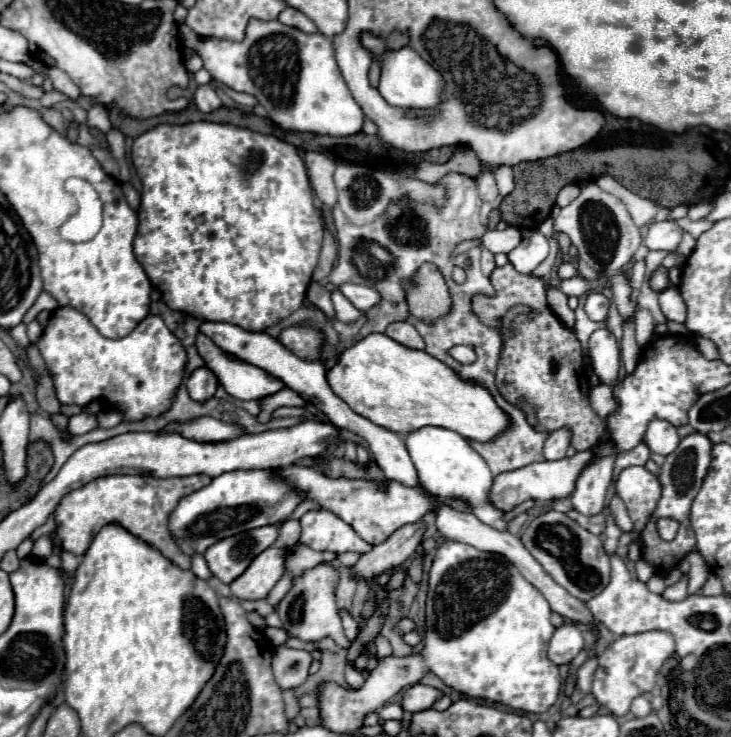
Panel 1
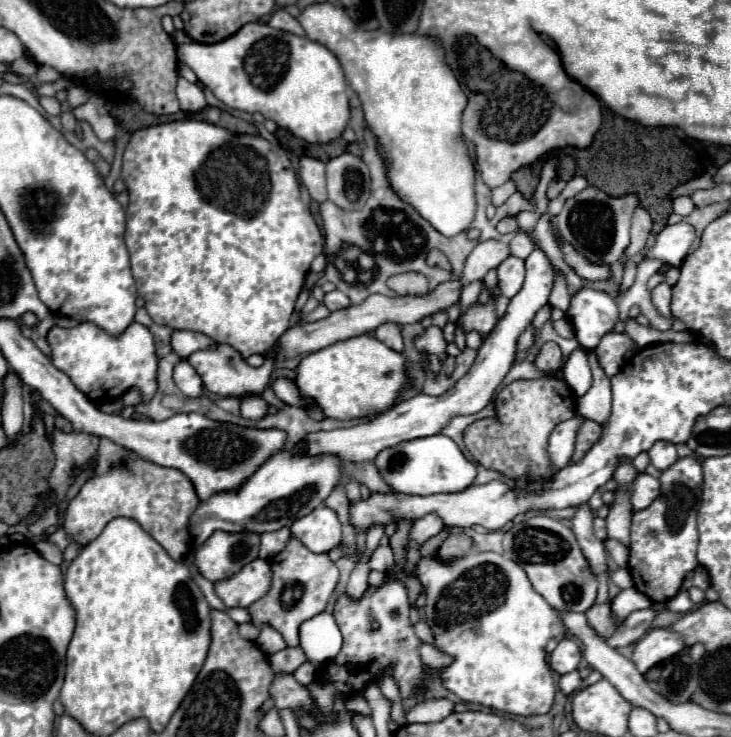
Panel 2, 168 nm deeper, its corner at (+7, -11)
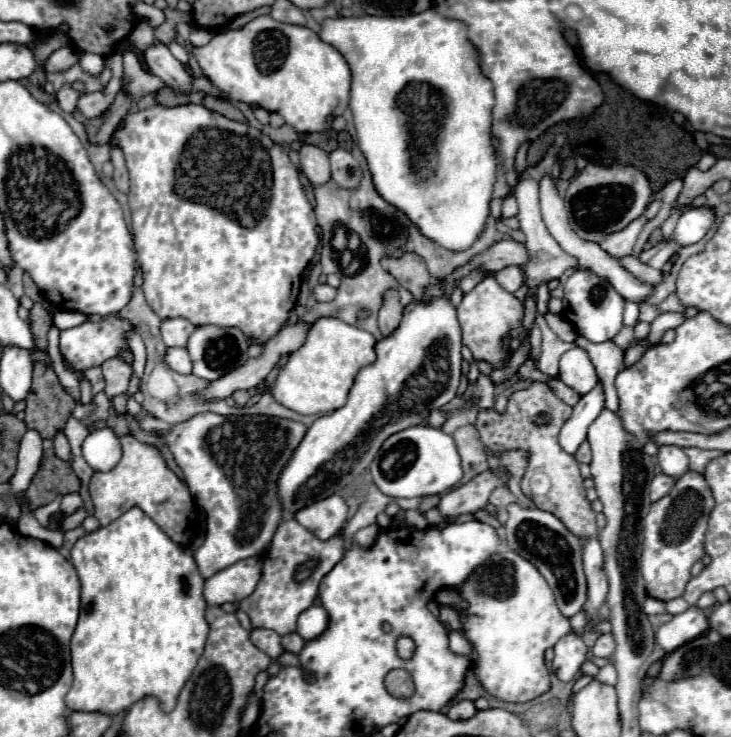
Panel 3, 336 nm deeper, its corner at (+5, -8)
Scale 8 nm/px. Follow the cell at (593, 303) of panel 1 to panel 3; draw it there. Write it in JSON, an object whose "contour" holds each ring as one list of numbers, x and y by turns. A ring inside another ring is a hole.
{"contour":[[575,270,563,290,563,318,575,326,577,334,591,342,607,342,623,328,625,300,605,278,599,278,589,270]]}

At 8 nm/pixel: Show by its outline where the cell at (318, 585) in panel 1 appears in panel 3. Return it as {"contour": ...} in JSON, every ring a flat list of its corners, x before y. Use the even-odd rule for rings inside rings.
{"contour":[[295,518,281,522,265,552,261,580,253,594,239,602,239,608,249,614,255,628,269,628,281,636,295,632,297,616,315,602,321,578,343,558,343,552,345,540,341,534,329,540,317,540,307,528,297,524]]}

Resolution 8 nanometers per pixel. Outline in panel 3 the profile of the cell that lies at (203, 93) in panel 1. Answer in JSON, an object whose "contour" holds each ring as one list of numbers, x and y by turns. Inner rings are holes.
{"contour":[[153,42,141,52,147,68,151,74,163,78,169,88,175,92,193,92,191,88,191,74,185,70,185,66,169,52,169,48,163,42]]}

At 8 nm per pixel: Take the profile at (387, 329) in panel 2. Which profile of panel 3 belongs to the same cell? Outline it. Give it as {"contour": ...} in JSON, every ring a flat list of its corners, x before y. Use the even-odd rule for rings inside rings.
{"contour":[[389,288,389,292,383,294,383,304,379,310,379,328,383,336,391,334,397,328,401,320,401,312,403,312,403,306,399,302,399,290]]}

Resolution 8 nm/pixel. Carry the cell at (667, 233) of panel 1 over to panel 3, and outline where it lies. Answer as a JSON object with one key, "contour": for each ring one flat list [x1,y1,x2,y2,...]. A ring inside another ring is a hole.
{"contour":[[711,206,689,208,687,212,681,214,675,234,673,234,673,240,679,242,681,246,695,244,707,234,707,230,711,228,713,222,715,222,715,210]]}

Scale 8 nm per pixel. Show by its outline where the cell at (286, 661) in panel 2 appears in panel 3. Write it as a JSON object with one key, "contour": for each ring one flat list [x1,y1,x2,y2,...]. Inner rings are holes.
{"contour":[[291,632,289,636,283,636,283,638,281,638,281,646,283,646,283,650,293,652,293,654,299,654,299,650,303,648,303,644,305,644,305,640,303,640,297,632]]}

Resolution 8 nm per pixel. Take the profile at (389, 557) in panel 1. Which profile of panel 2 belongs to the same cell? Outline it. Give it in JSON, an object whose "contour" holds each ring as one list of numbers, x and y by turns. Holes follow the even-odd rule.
{"contour":[[425,515,423,519,417,519,411,529,409,529,409,537,407,537,407,545,405,549,409,551,411,547,421,547,427,539,435,537,441,529,443,529,443,521,437,515]]}

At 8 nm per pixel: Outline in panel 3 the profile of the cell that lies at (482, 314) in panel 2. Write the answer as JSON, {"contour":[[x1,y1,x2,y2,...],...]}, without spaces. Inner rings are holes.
{"contour":[[491,274,471,292,463,294,457,312,463,328,463,344,471,350,475,360,485,360,493,368,503,368,505,364,509,364,511,352,515,352,521,346,523,338,529,336,523,326,523,302,505,292],[505,338,509,342,505,342]]}

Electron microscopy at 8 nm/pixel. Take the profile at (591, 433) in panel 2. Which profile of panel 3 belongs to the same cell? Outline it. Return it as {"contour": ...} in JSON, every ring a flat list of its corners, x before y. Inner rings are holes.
{"contour":[[533,382,531,388,519,390,509,398,509,406,507,406,505,414,499,414,495,410,481,410,477,416,475,428,479,430,481,442,485,444,487,450,497,450,497,452,517,450,517,448,527,450,529,466,527,466,527,472,521,482,523,494,529,496,537,508,555,514,569,528,569,532,573,532,579,540,587,540,587,538,597,538,598,536,596,512,593,512,593,508,585,496,585,488,577,486,577,490,573,490,573,482,567,482,569,486,565,490,563,478,573,478,573,472,579,472,579,464,591,462,591,448,589,448,589,442,585,440,573,458,557,444,559,430,567,422,569,416,571,416,571,406,567,406,563,400,559,400,547,384],[541,412,547,412,551,416,549,424,543,424,543,426,535,424,535,420]]}

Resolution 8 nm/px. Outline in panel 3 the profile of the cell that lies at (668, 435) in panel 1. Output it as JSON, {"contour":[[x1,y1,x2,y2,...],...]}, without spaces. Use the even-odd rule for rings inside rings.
{"contour":[[661,446,657,458,659,458,661,470,667,476,679,478,679,476,683,476,689,470,689,458,687,458,687,454,681,448,677,448,677,446]]}

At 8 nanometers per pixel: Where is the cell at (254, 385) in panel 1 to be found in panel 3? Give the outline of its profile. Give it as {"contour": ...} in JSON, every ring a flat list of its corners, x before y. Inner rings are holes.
{"contour":[[205,324,197,326,189,336,187,352,193,362,193,374,211,382,245,364,247,338,239,328]]}

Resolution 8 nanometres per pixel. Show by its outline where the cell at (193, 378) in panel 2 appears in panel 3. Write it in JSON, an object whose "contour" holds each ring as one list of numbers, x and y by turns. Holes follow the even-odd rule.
{"contour":[[167,348,165,362,169,364,171,370,179,374,191,374,191,360,185,348]]}

